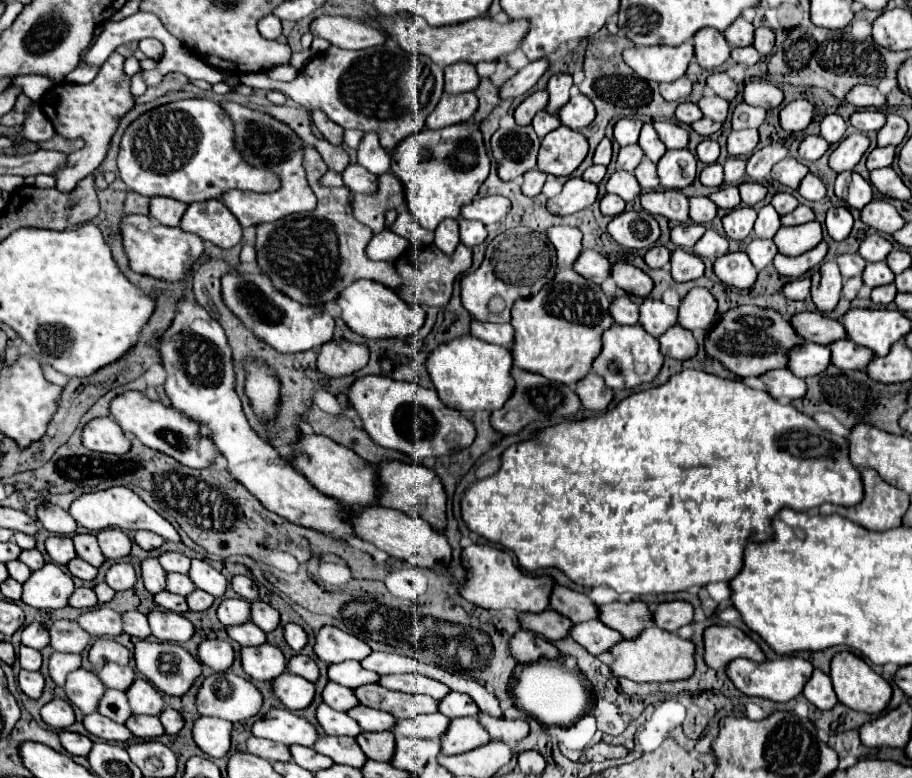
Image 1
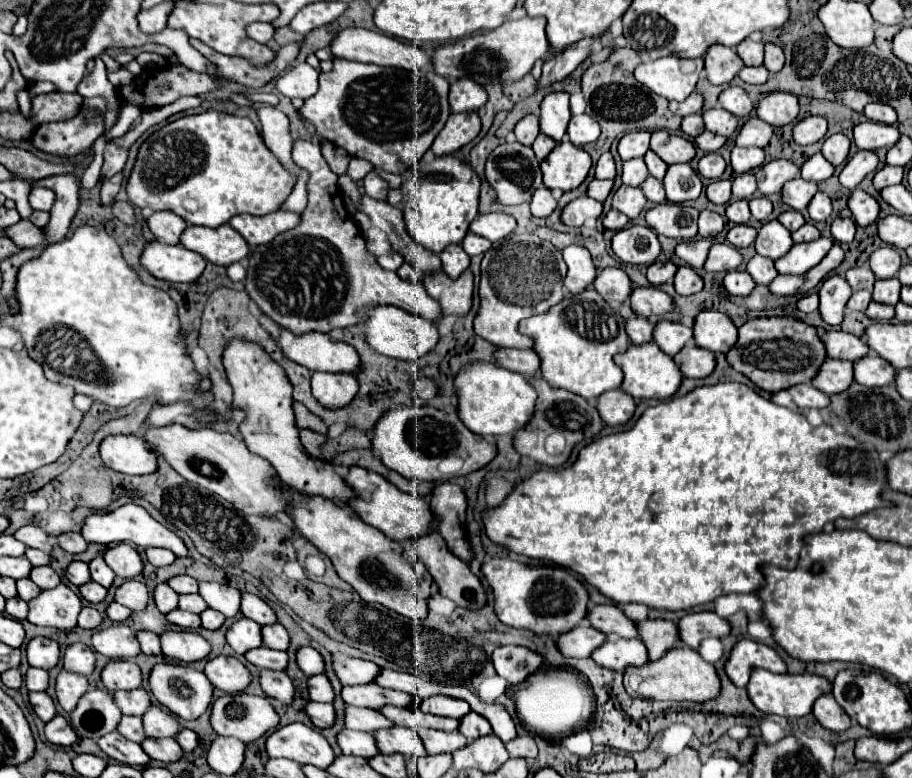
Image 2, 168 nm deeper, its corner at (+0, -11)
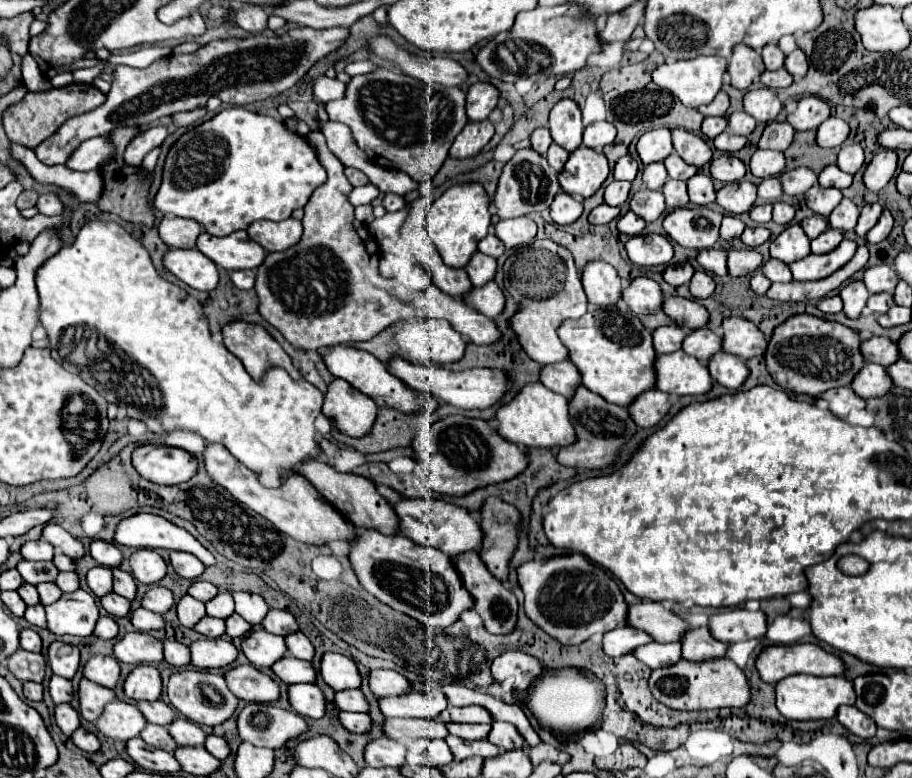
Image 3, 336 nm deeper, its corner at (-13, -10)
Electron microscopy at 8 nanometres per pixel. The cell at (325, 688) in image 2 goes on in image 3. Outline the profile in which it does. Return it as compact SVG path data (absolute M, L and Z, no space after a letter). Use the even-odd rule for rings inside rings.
M337 690L335 704L339 710L349 710L349 712L367 712L369 708L361 690Z

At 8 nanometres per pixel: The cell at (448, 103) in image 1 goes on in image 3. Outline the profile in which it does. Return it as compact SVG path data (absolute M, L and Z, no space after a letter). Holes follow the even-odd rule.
M489 120L481 122L467 122L467 126L457 134L449 156L451 158L469 158L475 156L493 136L493 126Z

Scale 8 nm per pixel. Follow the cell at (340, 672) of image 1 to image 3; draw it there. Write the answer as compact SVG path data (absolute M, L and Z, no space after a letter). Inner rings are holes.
M435 690L435 694L409 692L409 694L401 694L401 698L379 698L377 704L383 716L387 718L399 716L399 718L435 720L447 708L447 700L439 690Z

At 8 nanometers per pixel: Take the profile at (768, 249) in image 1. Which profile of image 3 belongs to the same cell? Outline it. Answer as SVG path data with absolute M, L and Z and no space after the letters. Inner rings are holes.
M771 258L767 264L763 264L761 272L763 272L771 282L789 282L789 280L793 280L789 266L787 266L785 262L777 260L777 258Z

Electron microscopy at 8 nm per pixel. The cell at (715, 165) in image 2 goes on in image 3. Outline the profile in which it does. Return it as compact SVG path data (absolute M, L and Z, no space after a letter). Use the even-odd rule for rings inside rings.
M723 154L721 158L711 162L711 176L721 182L737 182L745 176L745 166L739 158L731 154Z

